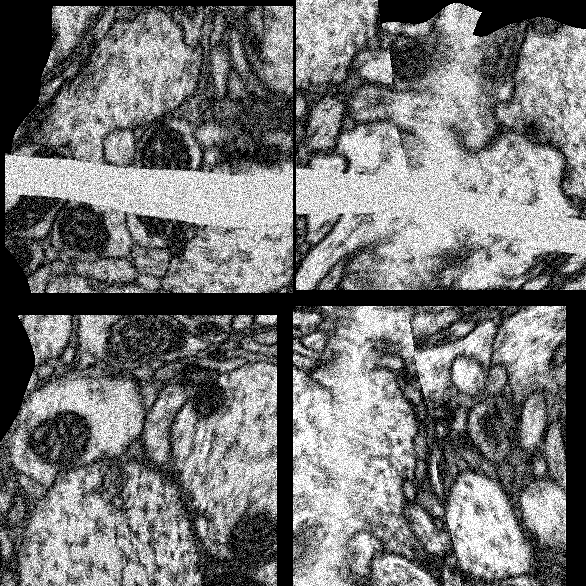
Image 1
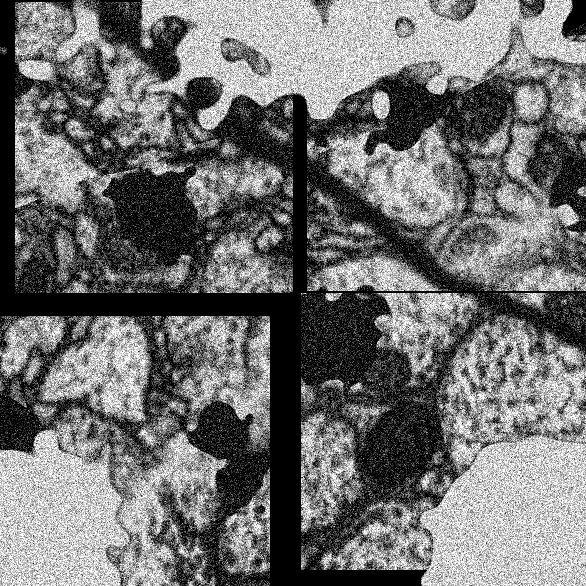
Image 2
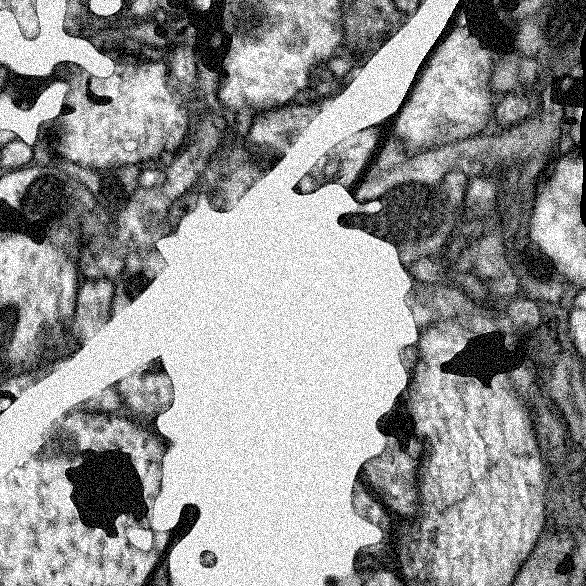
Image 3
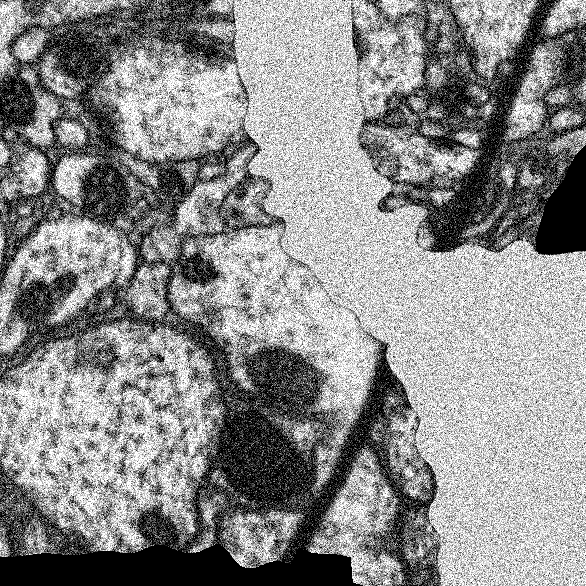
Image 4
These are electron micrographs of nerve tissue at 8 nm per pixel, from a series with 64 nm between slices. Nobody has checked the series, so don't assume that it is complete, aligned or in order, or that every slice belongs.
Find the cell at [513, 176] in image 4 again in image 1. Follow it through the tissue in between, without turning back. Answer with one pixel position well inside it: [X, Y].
[531, 424]

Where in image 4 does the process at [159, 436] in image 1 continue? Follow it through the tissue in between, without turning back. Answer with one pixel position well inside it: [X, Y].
[147, 295]

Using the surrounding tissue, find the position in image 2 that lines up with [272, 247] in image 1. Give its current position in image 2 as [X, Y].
[355, 150]

